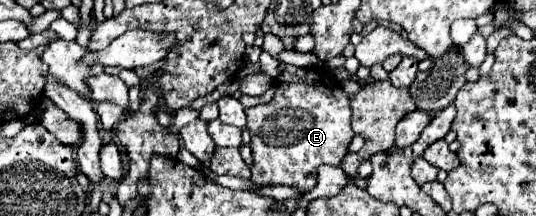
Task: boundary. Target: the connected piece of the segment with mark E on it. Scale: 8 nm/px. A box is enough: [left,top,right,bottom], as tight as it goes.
[244,65,354,191]

